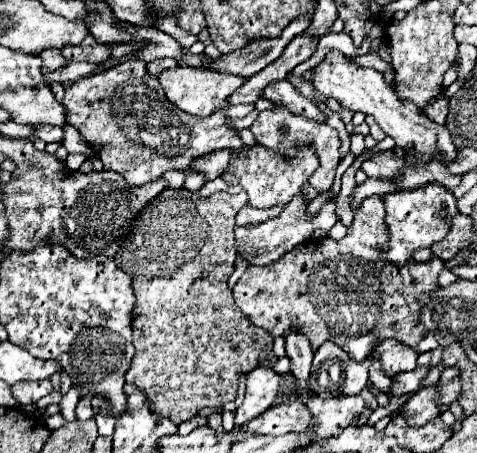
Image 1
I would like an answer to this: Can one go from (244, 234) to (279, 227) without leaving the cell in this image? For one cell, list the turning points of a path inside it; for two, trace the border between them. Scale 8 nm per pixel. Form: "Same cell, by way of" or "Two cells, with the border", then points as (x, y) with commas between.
Same cell, by way of (270, 239)

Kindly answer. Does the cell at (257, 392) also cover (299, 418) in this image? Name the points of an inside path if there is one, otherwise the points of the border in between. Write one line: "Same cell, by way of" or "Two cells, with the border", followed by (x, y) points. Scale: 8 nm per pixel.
Two cells, with the border (240, 427), (261, 416), (262, 412), (271, 408), (271, 405), (274, 405), (279, 399)

